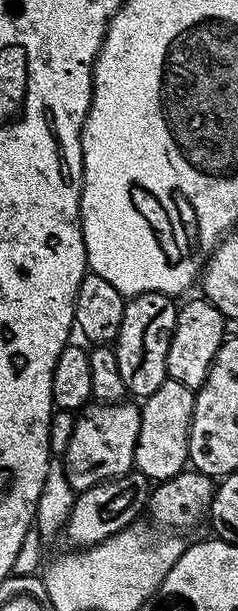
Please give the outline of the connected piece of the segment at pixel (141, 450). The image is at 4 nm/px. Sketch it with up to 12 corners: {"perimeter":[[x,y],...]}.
{"perimeter":[[171,379],[140,405],[135,472],[169,481],[189,464],[196,394]]}

